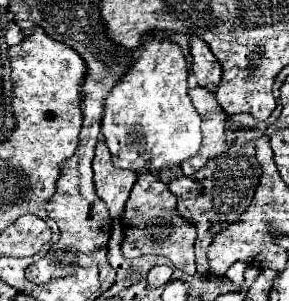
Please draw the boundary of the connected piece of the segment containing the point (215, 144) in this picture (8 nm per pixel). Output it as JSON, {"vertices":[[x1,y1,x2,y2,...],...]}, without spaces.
{"vertices":[[196,86,190,90,192,102,198,106,198,114,202,116,202,144,200,150,194,158,190,158,186,164,190,164,192,170,186,170,186,164,182,166,186,176,196,174,198,168,202,168,210,158,216,158,226,150,226,140,224,140,224,122,226,122,226,112,216,100,214,90,206,90,202,86]]}

